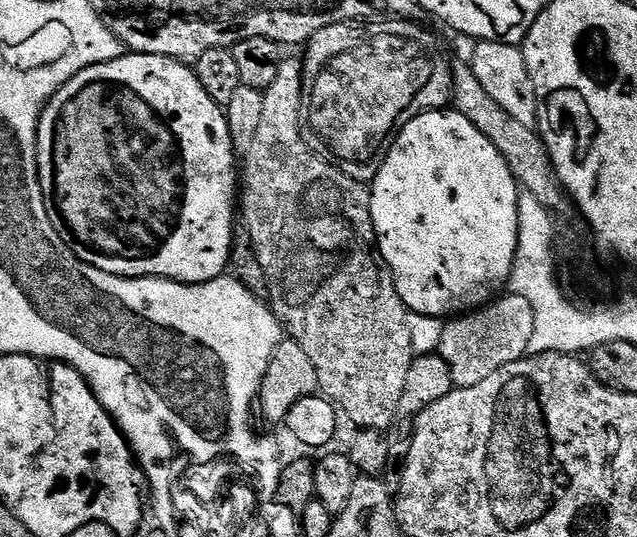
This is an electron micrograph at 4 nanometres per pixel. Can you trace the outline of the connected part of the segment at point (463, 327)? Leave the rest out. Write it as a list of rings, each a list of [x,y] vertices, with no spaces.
[[[502,295],[481,309],[447,320],[436,353],[457,388],[476,387],[476,383],[500,371],[500,367],[508,367],[508,363],[516,363],[521,357],[527,356],[533,326],[534,316],[528,299]]]

